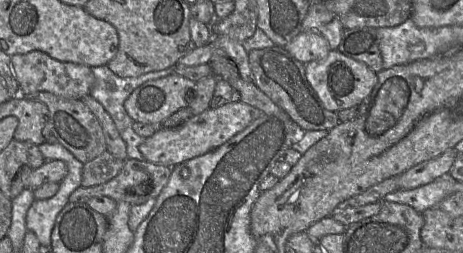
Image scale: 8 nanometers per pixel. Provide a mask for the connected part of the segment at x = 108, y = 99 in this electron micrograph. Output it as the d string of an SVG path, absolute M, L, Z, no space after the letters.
M107 66L92 67L91 70L95 76L95 84L90 95L102 104L113 119L121 138L126 143L127 158L145 160L139 147L146 138L133 130L134 121L127 114L124 102L141 84L174 74L173 69L149 72L134 78L121 78Z

